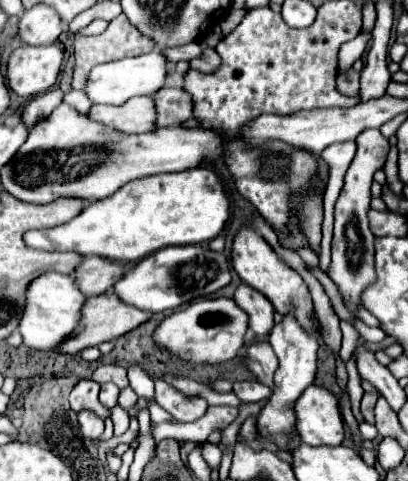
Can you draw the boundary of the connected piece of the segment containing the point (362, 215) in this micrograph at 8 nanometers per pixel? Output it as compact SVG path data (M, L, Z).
M370 129L356 137L356 157L352 159L350 169L344 177L344 187L340 191L340 197L336 201L334 209L334 237L332 237L332 261L328 267L328 277L338 285L342 299L348 305L348 311L358 321L358 309L362 307L360 293L368 289L370 281L376 279L374 269L374 235L368 229L368 209L370 209L370 185L372 175L384 167L386 155L388 155L388 139L378 131Z

